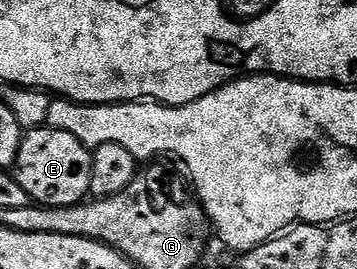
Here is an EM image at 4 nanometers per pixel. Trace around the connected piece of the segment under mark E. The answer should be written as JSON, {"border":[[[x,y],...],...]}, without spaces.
{"border":[[[35,127],[22,136],[18,150],[16,177],[35,204],[43,207],[71,207],[90,195],[92,185],[92,151],[72,133],[51,127]]]}

